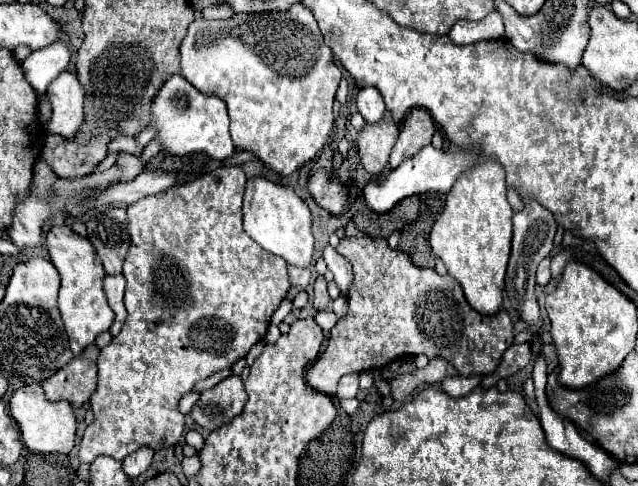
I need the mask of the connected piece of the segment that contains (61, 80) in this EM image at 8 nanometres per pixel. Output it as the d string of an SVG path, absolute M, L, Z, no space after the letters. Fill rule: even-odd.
M65 70L65 74L59 74L49 84L47 98L53 106L53 116L49 120L47 134L73 138L84 116L85 92L77 76L69 70Z

